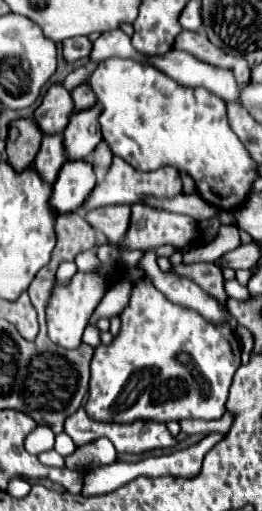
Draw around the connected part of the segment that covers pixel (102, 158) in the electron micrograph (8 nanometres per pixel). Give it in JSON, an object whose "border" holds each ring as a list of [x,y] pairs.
{"border":[[[99,143],[95,149],[95,157],[93,157],[93,165],[101,165],[101,167],[109,167],[111,165],[111,151],[107,151],[107,145]]]}

